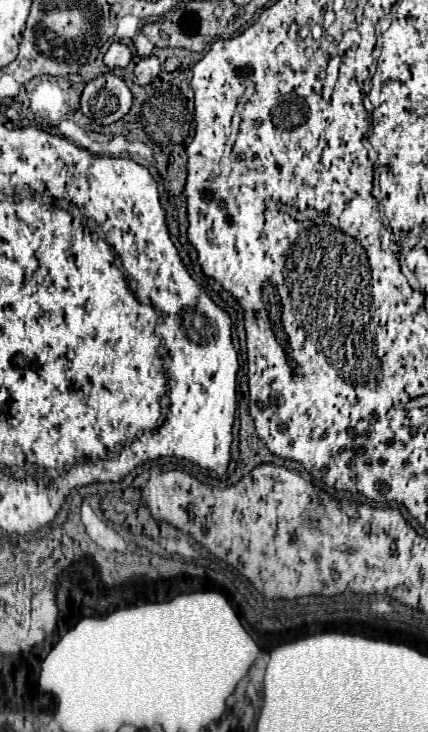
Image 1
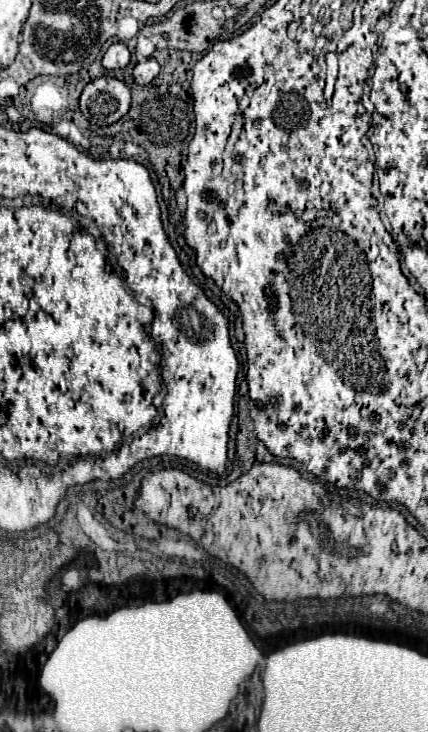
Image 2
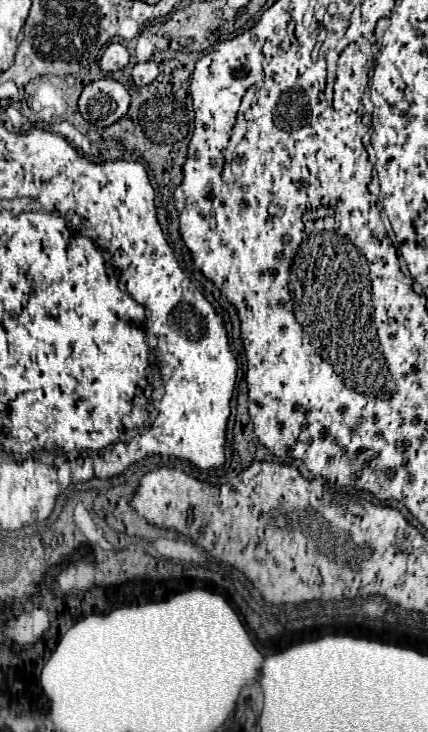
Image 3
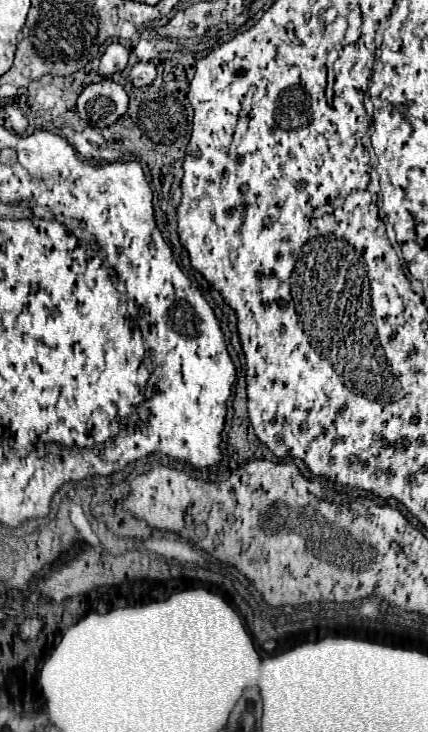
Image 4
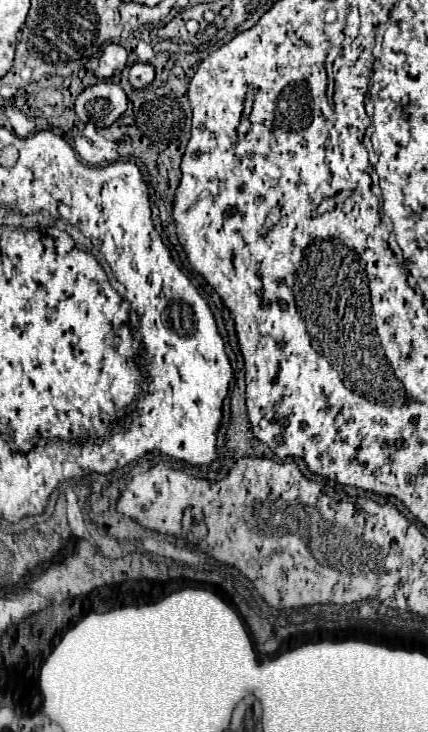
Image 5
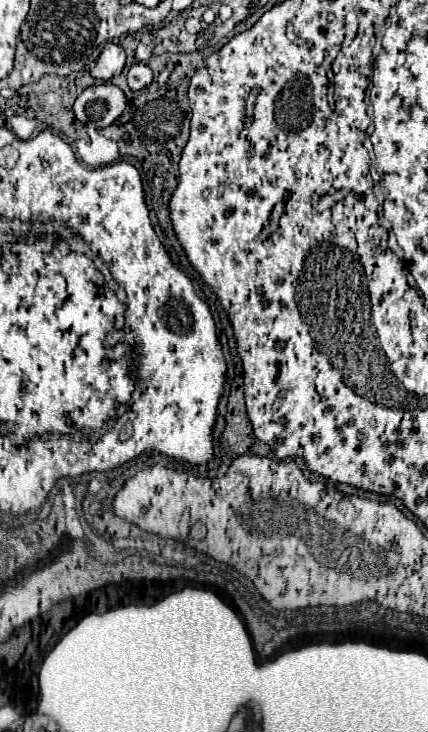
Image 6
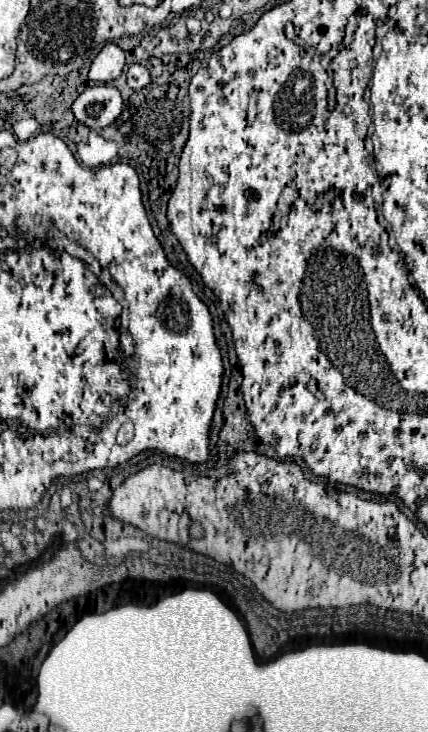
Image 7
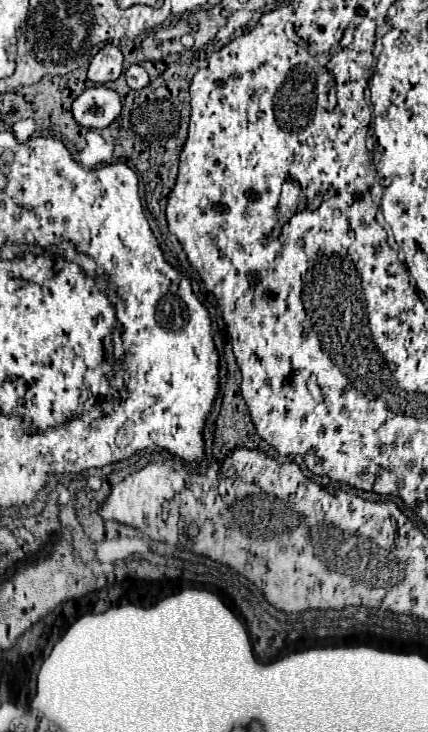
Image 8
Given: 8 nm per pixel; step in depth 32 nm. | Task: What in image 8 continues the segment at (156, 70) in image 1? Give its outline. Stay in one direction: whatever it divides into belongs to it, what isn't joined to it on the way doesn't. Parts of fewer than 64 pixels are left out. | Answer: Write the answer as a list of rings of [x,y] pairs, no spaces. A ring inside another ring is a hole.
[[[138,64],[130,66],[124,76],[126,76],[126,82],[128,82],[128,86],[130,86],[132,90],[142,90],[144,86],[150,84],[150,78],[148,78],[146,70],[144,70],[142,66],[138,66]]]

